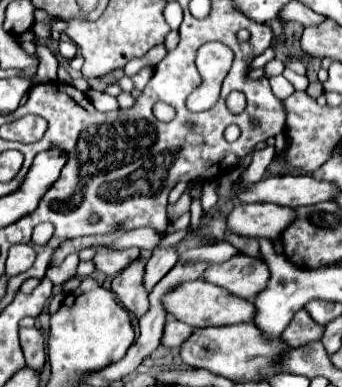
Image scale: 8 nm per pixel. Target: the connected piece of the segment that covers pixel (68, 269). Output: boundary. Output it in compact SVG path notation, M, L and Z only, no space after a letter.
M68 255L68 257L64 259L64 263L62 263L62 265L48 267L46 277L48 277L54 285L62 285L64 281L68 281L68 279L72 279L72 277L74 277L76 267L78 267L78 255Z

